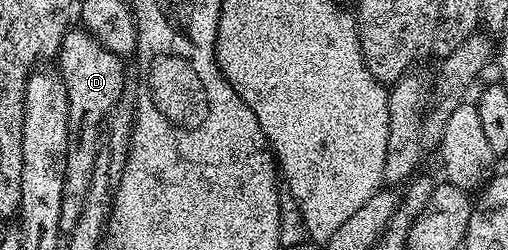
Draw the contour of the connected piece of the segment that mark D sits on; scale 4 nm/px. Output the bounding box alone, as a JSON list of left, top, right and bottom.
[57,27,125,231]

